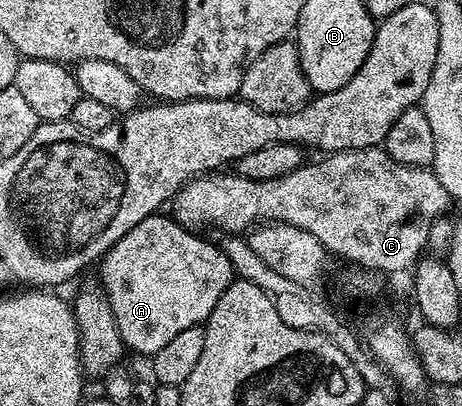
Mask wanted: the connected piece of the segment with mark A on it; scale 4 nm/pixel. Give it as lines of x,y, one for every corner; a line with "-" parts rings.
153,215
142,219
138,227
126,231
126,235
122,235
122,239
118,239
118,243
114,243
99,262
99,284
108,295
120,338
131,352
133,349
145,355
157,353
170,343
170,339
186,331
186,327
203,326
214,307
218,307
218,299
222,299
232,285
234,274
230,259
226,259
219,244
211,245
200,237
203,236
199,232
185,229
171,216

